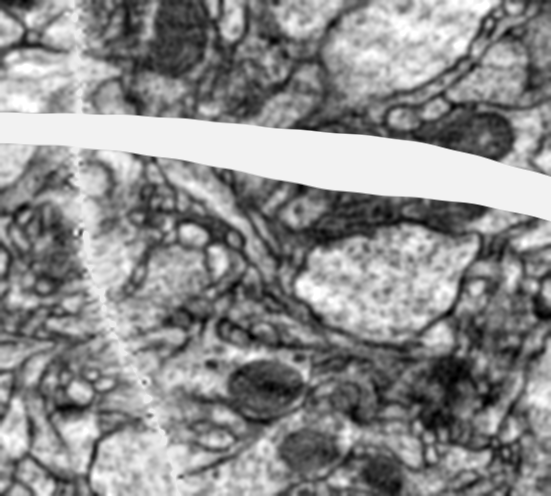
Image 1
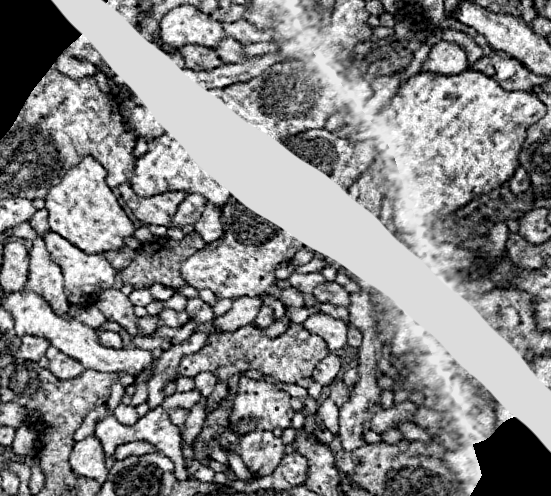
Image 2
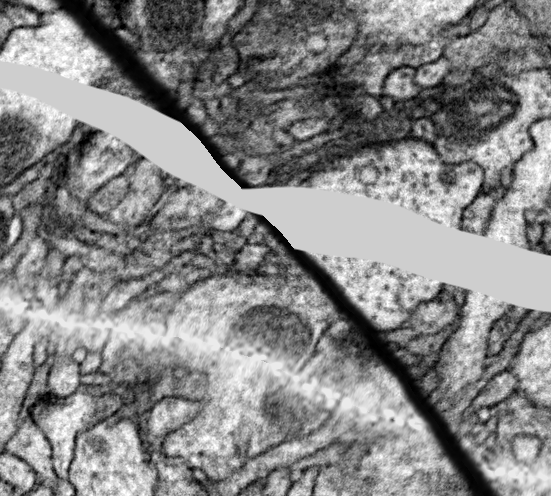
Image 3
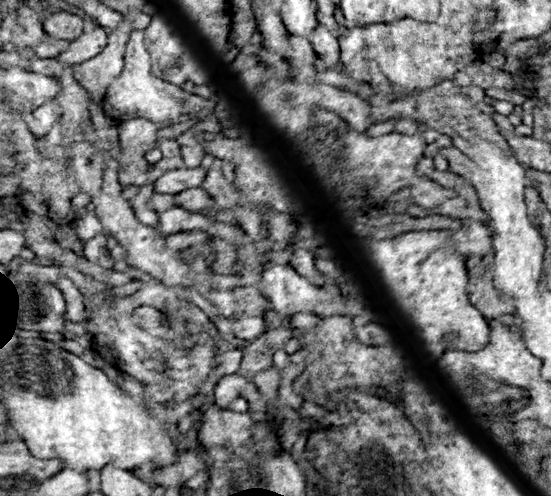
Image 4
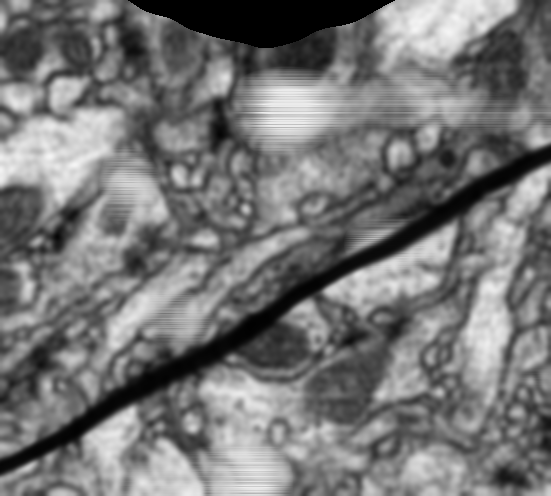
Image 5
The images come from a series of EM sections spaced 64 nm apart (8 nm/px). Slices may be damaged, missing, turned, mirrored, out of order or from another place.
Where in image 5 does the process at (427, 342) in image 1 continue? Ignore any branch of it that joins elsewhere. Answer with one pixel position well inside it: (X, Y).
(469, 263)

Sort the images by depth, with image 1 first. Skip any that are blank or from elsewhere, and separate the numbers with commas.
1, 2, 3, 4, 5

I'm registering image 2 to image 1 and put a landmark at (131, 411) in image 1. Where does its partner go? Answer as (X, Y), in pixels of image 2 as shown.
(135, 259)

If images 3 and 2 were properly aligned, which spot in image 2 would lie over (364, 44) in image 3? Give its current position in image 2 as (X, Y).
(538, 282)

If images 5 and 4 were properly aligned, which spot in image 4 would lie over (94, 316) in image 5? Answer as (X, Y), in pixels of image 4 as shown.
(120, 266)

